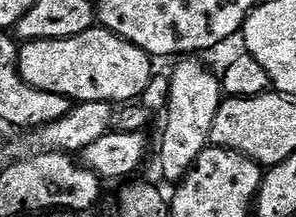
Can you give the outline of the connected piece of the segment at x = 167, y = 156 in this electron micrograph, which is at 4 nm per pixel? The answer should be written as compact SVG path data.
M186 57L181 60L182 63L175 71L172 71L170 81L170 101L166 105L164 118L166 118L166 128L162 131L162 144L157 144L156 155L158 151L158 167L162 170L164 178L170 182L170 185L177 185L182 182L183 177L192 169L196 157L206 147L211 146L210 134L212 133L212 121L216 121L216 113L220 109L223 101L222 84L217 74L213 75L202 63L197 63L197 58Z

